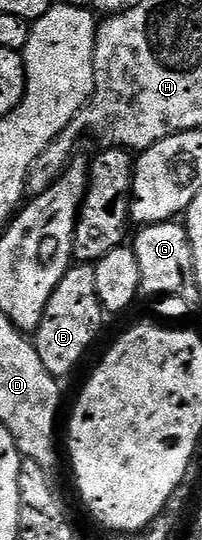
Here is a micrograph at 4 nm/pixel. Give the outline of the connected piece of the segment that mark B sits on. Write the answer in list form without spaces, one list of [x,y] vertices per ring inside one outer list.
[[[76,263],[57,282],[57,290],[45,306],[45,314],[33,333],[35,349],[45,362],[45,370],[57,378],[64,378],[83,360],[83,355],[91,348],[91,343],[103,328],[105,313],[97,298],[97,274],[89,264]]]

